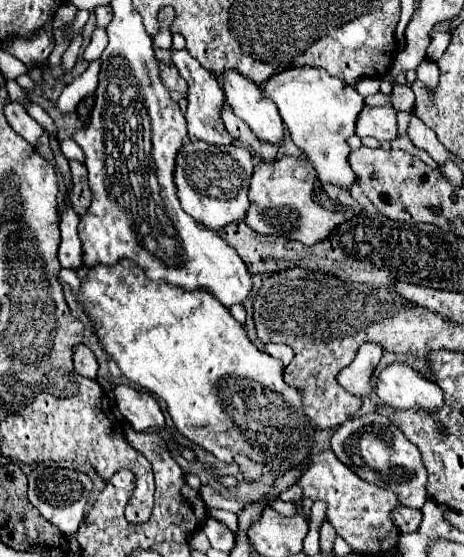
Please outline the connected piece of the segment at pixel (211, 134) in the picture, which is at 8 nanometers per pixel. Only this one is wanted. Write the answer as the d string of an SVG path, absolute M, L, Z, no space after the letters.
M177 50L173 52L173 62L181 74L181 78L187 82L187 102L189 108L185 112L185 120L189 126L189 138L191 140L205 140L209 144L221 144L221 142L231 142L233 138L229 136L229 132L225 132L223 120L221 120L221 106L225 102L225 94L221 90L221 86L217 84L215 76L205 70L191 54L189 50Z

